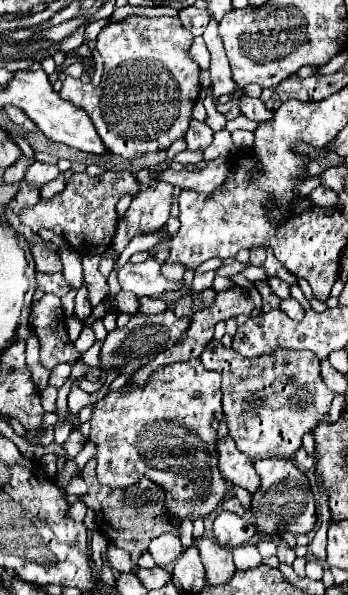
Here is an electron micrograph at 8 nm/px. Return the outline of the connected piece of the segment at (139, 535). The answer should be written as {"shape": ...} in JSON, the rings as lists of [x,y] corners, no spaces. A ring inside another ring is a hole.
{"shape":[[[90,459],[82,469],[74,461],[66,461],[64,469],[58,471],[52,477],[52,481],[60,489],[66,489],[74,477],[80,477],[88,485],[88,493],[80,495],[80,501],[88,509],[94,511],[94,517],[96,517],[96,523],[98,523],[96,529],[102,531],[104,535],[108,533],[108,539],[112,541],[112,545],[128,551],[132,563],[138,563],[140,555],[144,551],[148,551],[148,543],[154,537],[160,537],[164,533],[176,533],[176,535],[180,535],[180,521],[176,521],[168,513],[168,509],[164,505],[166,491],[160,485],[154,485],[148,477],[140,479],[138,483],[134,483],[134,485],[130,485],[126,489],[110,489],[110,487],[104,487],[104,485],[98,483],[98,479],[96,479],[96,459]],[[100,523],[104,523],[104,525],[100,525]]]}

